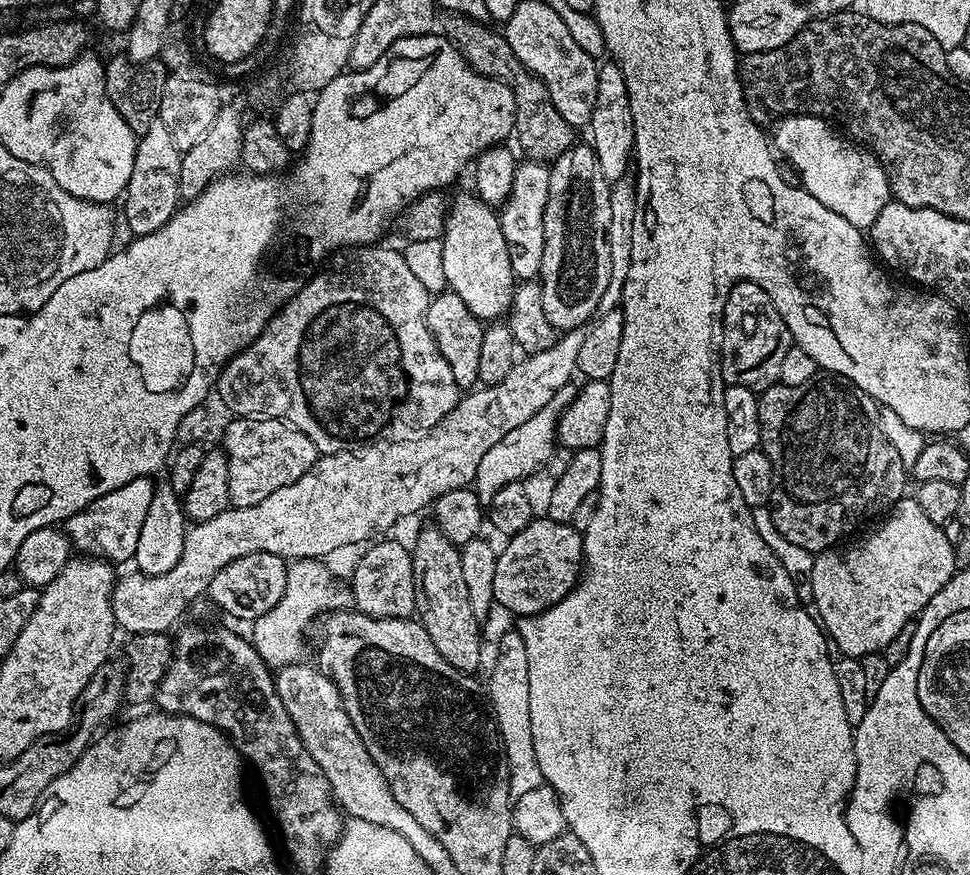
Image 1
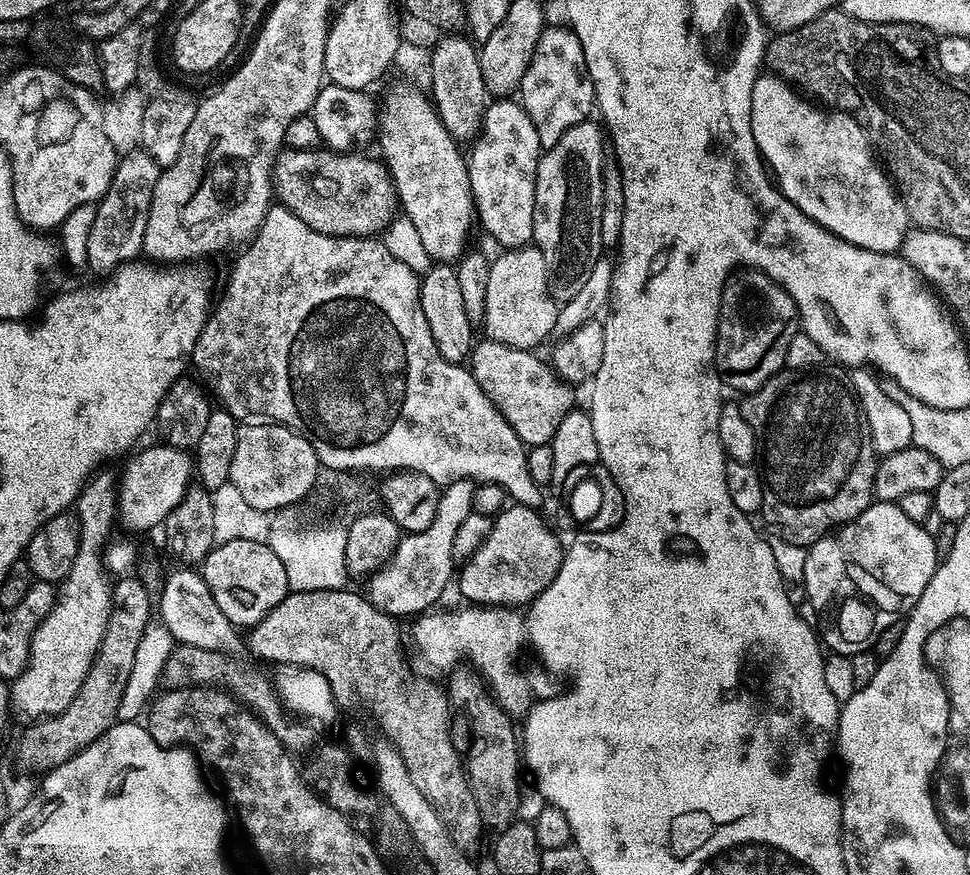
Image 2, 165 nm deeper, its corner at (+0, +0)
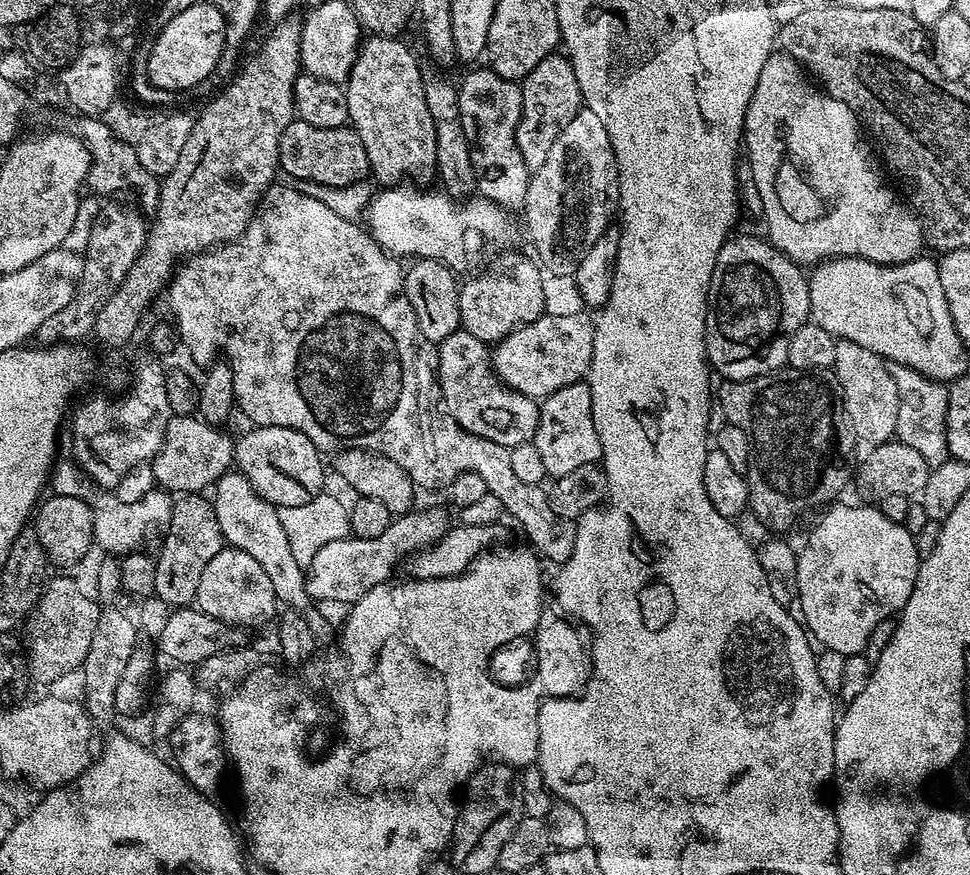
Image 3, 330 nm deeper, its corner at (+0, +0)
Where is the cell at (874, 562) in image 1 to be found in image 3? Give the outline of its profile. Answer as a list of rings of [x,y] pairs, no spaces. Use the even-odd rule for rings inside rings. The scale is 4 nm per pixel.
[[[833,503],[823,513],[825,516],[813,526],[804,549],[799,549],[796,594],[799,615],[811,639],[817,645],[841,652],[845,658],[852,658],[855,652],[863,653],[867,649],[870,634],[878,622],[893,619],[906,606],[914,590],[922,557],[916,549],[915,535],[911,531],[908,533],[904,524],[890,522],[879,507],[855,508],[852,504],[840,503]]]

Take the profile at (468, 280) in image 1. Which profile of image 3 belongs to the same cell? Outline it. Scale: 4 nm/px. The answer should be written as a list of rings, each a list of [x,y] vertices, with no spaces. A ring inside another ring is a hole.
[[[369,35],[367,39],[361,43],[360,52],[356,56],[354,66],[350,70],[346,81],[346,91],[344,97],[348,103],[348,119],[350,127],[358,134],[358,138],[362,138],[362,146],[366,146],[366,158],[368,159],[368,167],[371,175],[377,176],[381,180],[381,185],[396,186],[401,183],[403,176],[409,176],[412,180],[428,180],[433,179],[436,170],[436,135],[434,134],[434,122],[430,118],[430,109],[426,106],[426,94],[422,94],[422,64],[416,61],[416,56],[403,44],[403,39],[395,36],[378,36]]]

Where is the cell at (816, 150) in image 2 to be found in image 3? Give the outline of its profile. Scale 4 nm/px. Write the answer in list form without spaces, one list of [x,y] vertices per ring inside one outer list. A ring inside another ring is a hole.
[[[774,50],[766,58],[744,115],[742,144],[746,152],[748,148],[752,184],[768,223],[767,239],[801,266],[815,266],[837,256],[857,256],[875,264],[901,264],[921,255],[920,222],[884,185],[860,141],[860,132],[862,125],[850,106],[813,83],[795,58],[783,50]]]

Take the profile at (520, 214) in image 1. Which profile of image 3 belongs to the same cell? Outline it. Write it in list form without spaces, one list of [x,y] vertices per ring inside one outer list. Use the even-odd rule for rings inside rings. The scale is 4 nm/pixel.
[[[491,67],[476,68],[464,76],[464,81],[459,81],[456,97],[458,98],[458,114],[462,114],[462,126],[466,130],[466,138],[470,142],[470,158],[474,162],[474,174],[479,195],[494,202],[499,208],[505,210],[523,209],[526,202],[528,177],[530,169],[526,162],[522,162],[522,154],[518,150],[516,131],[522,114],[521,85],[515,80],[507,80],[493,72]]]

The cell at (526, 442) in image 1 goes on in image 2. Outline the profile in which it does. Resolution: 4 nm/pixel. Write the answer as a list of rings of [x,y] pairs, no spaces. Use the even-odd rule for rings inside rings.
[[[470,479],[453,480],[442,491],[438,502],[438,511],[435,520],[425,531],[407,533],[403,535],[400,542],[389,560],[387,566],[383,567],[369,579],[369,588],[366,589],[369,600],[376,608],[381,609],[388,616],[401,618],[400,616],[421,615],[429,611],[442,596],[451,578],[453,581],[456,570],[456,561],[453,558],[453,546],[455,531],[458,530],[463,519],[472,512],[473,494],[476,492],[475,481]]]

